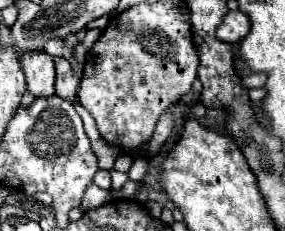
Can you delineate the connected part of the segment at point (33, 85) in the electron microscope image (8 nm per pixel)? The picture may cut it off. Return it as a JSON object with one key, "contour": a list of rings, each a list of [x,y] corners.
{"contour":[[[28,52],[20,58],[20,68],[26,76],[26,90],[34,94],[34,98],[50,98],[54,96],[54,62],[46,52]]]}

